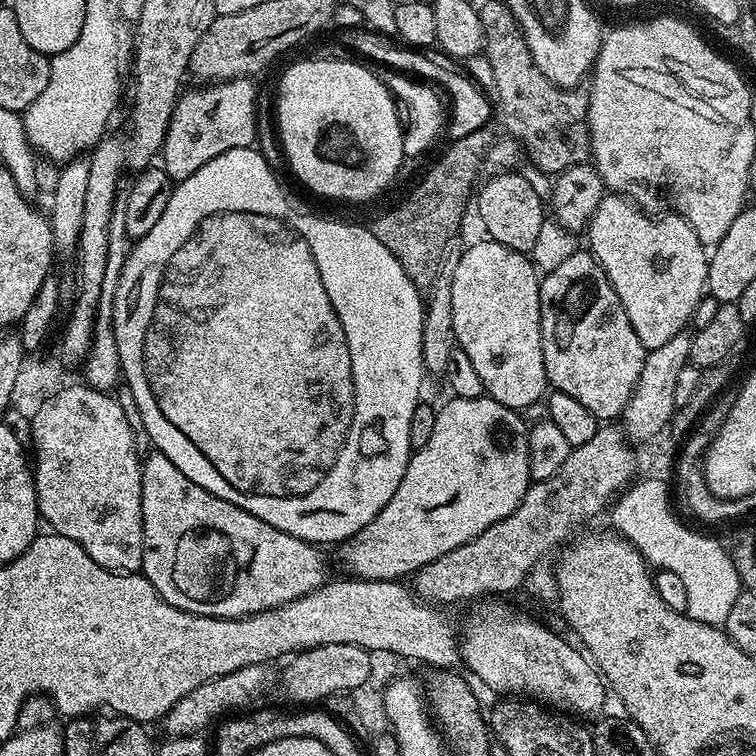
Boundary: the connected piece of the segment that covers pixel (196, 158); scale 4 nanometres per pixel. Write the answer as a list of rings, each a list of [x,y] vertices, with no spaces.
[[[248,78],[221,80],[181,91],[164,135],[164,147],[158,153],[159,159],[164,159],[164,173],[173,182],[190,178],[190,174],[202,170],[206,162],[218,158],[218,154],[226,154],[226,150],[251,148],[256,144],[258,97],[252,83]]]

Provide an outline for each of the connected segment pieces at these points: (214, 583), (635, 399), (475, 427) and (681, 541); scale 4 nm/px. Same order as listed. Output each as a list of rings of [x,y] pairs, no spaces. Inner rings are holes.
[[[155,450],[149,451],[143,457],[140,465],[140,477],[142,478],[142,522],[144,523],[144,567],[142,574],[152,583],[154,590],[158,590],[160,597],[166,602],[170,602],[170,606],[199,616],[239,620],[241,616],[256,616],[266,610],[274,610],[286,602],[294,602],[298,598],[318,590],[326,583],[324,556],[320,553],[323,551],[317,545],[298,538],[294,534],[286,534],[282,530],[270,526],[270,522],[262,522],[254,514],[234,506],[234,502],[226,502],[222,498],[210,494],[210,490],[202,490],[202,486],[190,482],[190,478],[186,478],[186,474],[182,474],[182,470],[178,470],[178,466],[174,466],[174,462],[170,462],[170,458],[166,458],[166,454]]]
[[[691,331],[679,332],[674,334],[674,338],[670,338],[670,342],[666,342],[666,346],[658,346],[645,355],[642,374],[638,378],[630,402],[624,408],[622,417],[622,431],[629,441],[645,442],[672,419],[677,409],[674,402],[674,390],[678,383],[678,373],[682,371],[682,366],[690,362],[688,355],[692,338]]]
[[[487,394],[478,398],[448,398],[444,405],[439,405],[436,417],[434,418],[434,430],[431,431],[430,438],[427,439],[426,446],[413,451],[408,458],[408,465],[404,471],[402,482],[398,482],[398,490],[394,490],[394,494],[390,498],[390,502],[386,502],[383,508],[375,518],[362,530],[358,530],[349,540],[343,541],[339,545],[340,560],[344,563],[345,573],[351,574],[353,577],[361,580],[394,580],[399,581],[400,576],[411,577],[420,568],[426,566],[427,563],[434,562],[444,554],[450,553],[455,547],[462,546],[463,543],[470,542],[471,539],[478,534],[482,534],[487,527],[494,525],[499,519],[506,518],[515,510],[519,503],[522,502],[523,496],[526,494],[530,481],[532,480],[532,471],[530,470],[530,454],[528,453],[528,430],[529,425],[524,424],[524,420],[519,411],[515,408],[508,408],[502,402],[498,402]]]
[[[637,479],[611,505],[611,527],[633,544],[653,569],[665,568],[678,574],[678,579],[686,585],[687,616],[698,622],[722,626],[742,591],[738,570],[734,570],[734,562],[727,547],[723,548],[712,536],[703,536],[687,528],[672,513],[668,487],[662,480]]]

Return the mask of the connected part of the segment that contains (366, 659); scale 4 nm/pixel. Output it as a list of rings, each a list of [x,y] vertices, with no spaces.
[[[323,644],[317,648],[309,648],[303,652],[297,652],[287,661],[288,664],[284,668],[284,673],[279,673],[278,684],[280,680],[280,688],[284,691],[284,696],[288,700],[293,700],[296,706],[312,706],[317,702],[324,702],[328,695],[338,691],[355,692],[363,689],[362,686],[372,676],[372,660],[373,653],[362,646],[354,646],[353,644]]]

